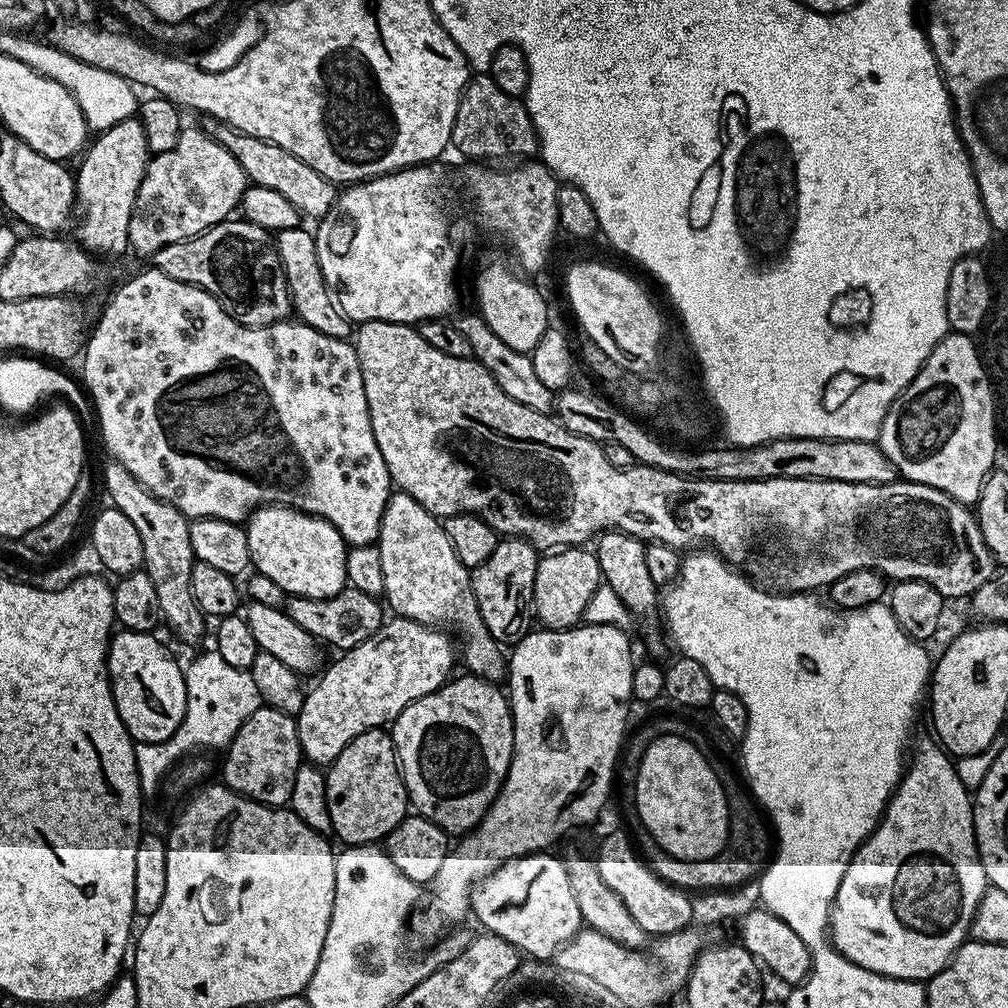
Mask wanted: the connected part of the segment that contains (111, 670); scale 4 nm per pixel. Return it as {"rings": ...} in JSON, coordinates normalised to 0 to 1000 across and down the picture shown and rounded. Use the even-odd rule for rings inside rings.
{"rings":[[[119,625],[110,632],[107,641],[107,669],[111,676],[111,691],[115,697],[115,703],[121,712],[121,716],[125,720],[128,730],[131,731],[132,735],[140,738],[156,738],[165,732],[169,732],[173,728],[173,724],[177,724],[177,720],[185,708],[185,677],[183,676],[183,663],[180,662],[180,660],[175,660],[174,653],[154,635],[155,633],[154,630],[145,627],[124,627]]]}

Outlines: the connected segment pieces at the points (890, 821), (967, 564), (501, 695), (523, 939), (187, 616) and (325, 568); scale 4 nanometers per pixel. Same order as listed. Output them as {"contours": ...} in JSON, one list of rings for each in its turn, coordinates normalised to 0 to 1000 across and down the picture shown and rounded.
{"contours":[[[[922,734],[915,735],[906,750],[904,747],[903,757],[900,759],[897,769],[893,771],[889,785],[885,787],[885,793],[882,794],[880,802],[877,803],[872,817],[845,848],[845,854],[839,859],[839,867],[835,867],[831,887],[825,896],[825,906],[821,909],[821,924],[825,938],[836,948],[859,962],[882,968],[888,972],[920,974],[928,970],[935,961],[940,959],[944,948],[961,932],[964,912],[968,906],[970,895],[978,882],[982,880],[980,868],[976,866],[976,860],[972,854],[972,845],[968,841],[968,820],[964,811],[965,791],[962,789],[961,783],[957,782],[956,777],[950,772],[945,751],[932,737]]],[[[368,317],[352,326],[353,337],[351,344],[355,351],[355,363],[359,367],[359,383],[363,383],[363,399],[367,407],[367,423],[371,427],[371,438],[375,438],[375,446],[379,446],[379,454],[385,463],[385,469],[390,481],[396,487],[407,490],[416,498],[428,512],[439,514],[450,510],[466,510],[476,512],[494,530],[504,534],[525,536],[534,546],[552,546],[557,542],[579,542],[592,530],[602,528],[620,528],[629,534],[660,540],[672,546],[690,546],[701,542],[717,552],[723,560],[733,562],[743,575],[755,583],[771,589],[806,589],[810,583],[820,584],[831,573],[843,569],[847,565],[868,563],[882,576],[914,575],[927,585],[931,585],[938,593],[944,591],[963,592],[984,574],[986,557],[978,538],[974,534],[972,519],[967,511],[957,501],[951,500],[935,486],[924,484],[918,480],[907,480],[896,474],[887,480],[856,480],[855,478],[827,478],[812,473],[768,473],[759,476],[744,477],[712,477],[690,476],[688,473],[676,472],[659,465],[646,464],[645,461],[628,459],[625,464],[610,464],[605,462],[598,443],[585,435],[575,434],[560,425],[555,416],[545,410],[526,407],[526,403],[518,403],[518,399],[510,399],[506,391],[499,389],[490,379],[488,372],[481,367],[470,355],[446,355],[446,351],[438,351],[438,347],[431,347],[423,335],[408,321],[392,321]]],[[[459,670],[445,674],[434,687],[423,688],[403,700],[387,722],[408,801],[445,827],[464,827],[471,822],[492,795],[508,755],[508,703],[503,689],[497,684],[495,687],[487,675]]],[[[543,844],[530,845],[526,849],[515,849],[490,862],[486,868],[476,874],[466,886],[466,905],[476,912],[481,926],[506,935],[521,949],[530,952],[547,953],[558,938],[576,924],[577,914],[573,903],[573,894],[565,883],[565,871],[562,871],[562,859],[554,848],[544,849]]],[[[107,458],[103,464],[103,484],[107,487],[110,503],[121,506],[133,523],[137,526],[137,534],[141,534],[141,546],[143,547],[142,566],[149,569],[149,577],[153,577],[153,586],[157,588],[157,601],[164,620],[171,622],[171,627],[183,639],[194,639],[202,631],[202,618],[204,612],[196,597],[192,597],[192,589],[188,585],[188,565],[192,559],[190,543],[188,542],[188,516],[182,512],[173,502],[169,502],[163,496],[159,496],[153,490],[149,490],[125,466],[121,461],[114,458]]],[[[259,502],[247,511],[244,527],[250,551],[249,563],[276,577],[286,591],[327,593],[345,579],[345,544],[337,528],[327,518],[306,512],[295,504]]]]}

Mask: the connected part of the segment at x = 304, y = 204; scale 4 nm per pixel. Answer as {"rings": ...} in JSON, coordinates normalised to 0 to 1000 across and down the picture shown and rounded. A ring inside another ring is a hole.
{"rings":[[[209,117],[203,118],[200,126],[207,135],[211,135],[220,145],[224,145],[228,153],[232,153],[232,157],[236,159],[236,165],[240,165],[240,169],[250,183],[264,185],[264,188],[276,188],[276,192],[280,192],[280,196],[284,196],[284,200],[288,200],[288,204],[292,204],[299,215],[316,216],[329,207],[329,199],[335,193],[329,180],[321,179],[319,173],[315,173],[315,169],[292,157],[292,153],[280,149],[280,145],[255,135],[240,133],[227,123],[220,123],[217,119]]]}

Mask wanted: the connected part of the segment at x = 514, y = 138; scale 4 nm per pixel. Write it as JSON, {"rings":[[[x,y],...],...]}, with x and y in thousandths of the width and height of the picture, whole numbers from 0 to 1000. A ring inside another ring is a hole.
{"rings":[[[472,73],[465,78],[460,90],[456,92],[448,126],[447,146],[453,147],[458,154],[465,155],[468,161],[492,161],[488,159],[495,155],[531,156],[534,140],[521,100],[502,93],[502,89],[494,89],[487,75]]]}

